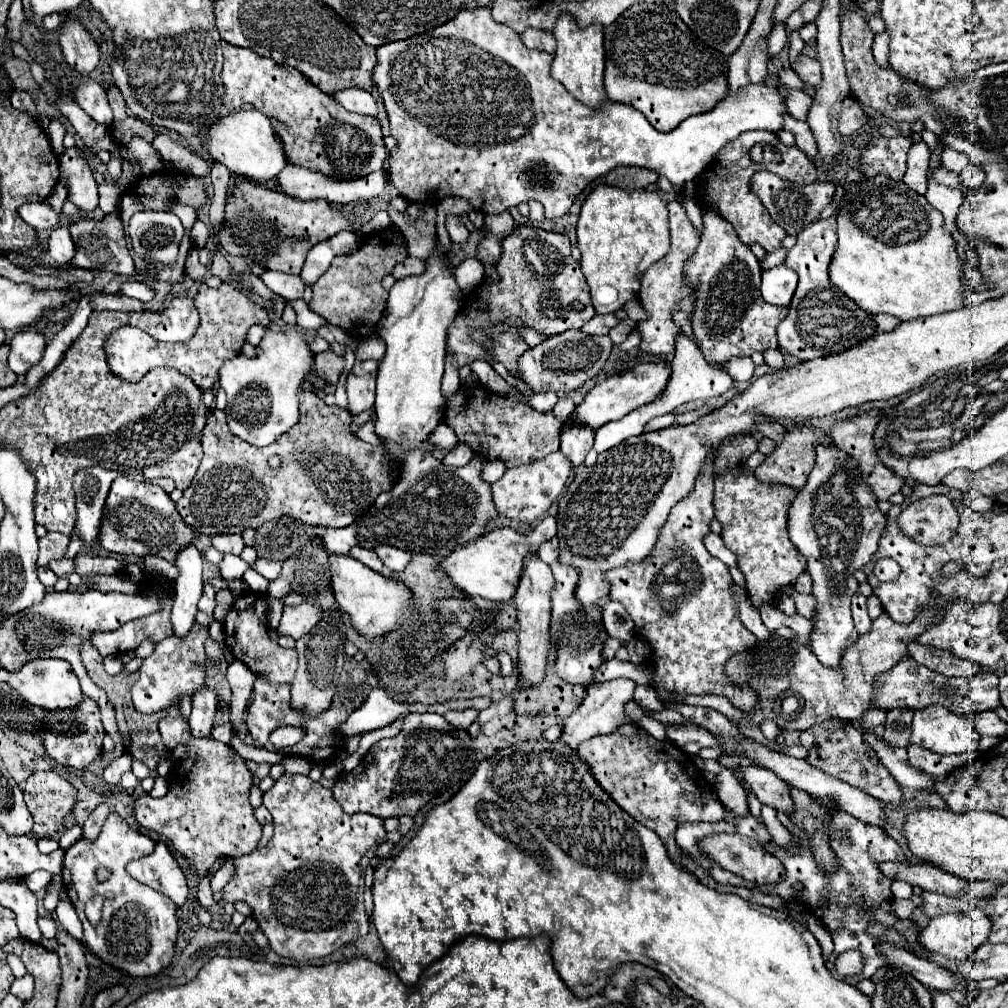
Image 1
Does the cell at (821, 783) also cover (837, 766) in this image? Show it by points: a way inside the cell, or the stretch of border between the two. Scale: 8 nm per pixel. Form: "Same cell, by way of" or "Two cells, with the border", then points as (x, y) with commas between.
Two cells, with the border (806, 760), (810, 765), (821, 769), (824, 773), (852, 784), (868, 793), (868, 795), (881, 800)

